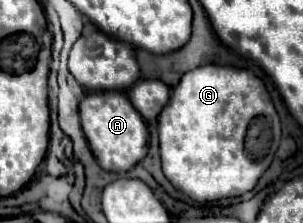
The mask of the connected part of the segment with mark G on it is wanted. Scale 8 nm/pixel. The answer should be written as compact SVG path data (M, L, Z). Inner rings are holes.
M204 65L182 75L158 117L158 133L166 179L190 199L204 203L254 189L276 155L280 119L264 83L252 71Z

